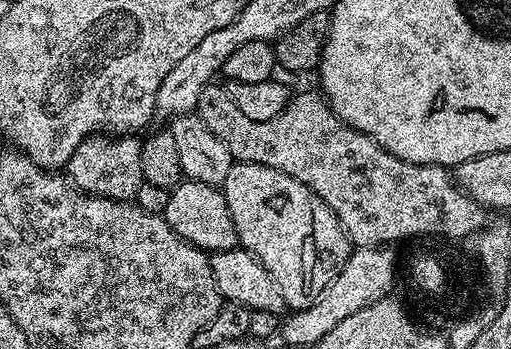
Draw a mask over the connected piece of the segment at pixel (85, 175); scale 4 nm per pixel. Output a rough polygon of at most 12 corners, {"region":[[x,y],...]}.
{"region":[[92,134],[65,166],[91,196],[132,201],[140,137]]}

